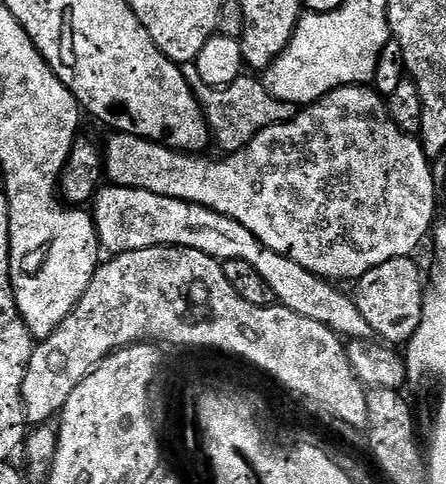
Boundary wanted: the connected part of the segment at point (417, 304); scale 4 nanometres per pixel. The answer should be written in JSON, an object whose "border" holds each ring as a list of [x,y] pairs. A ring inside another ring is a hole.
{"border":[[[412,257],[387,260],[387,264],[379,264],[362,278],[356,279],[355,301],[358,310],[382,343],[408,342],[411,336],[415,336],[415,328],[419,328],[423,320],[427,282],[421,279],[421,270],[413,261]]]}

